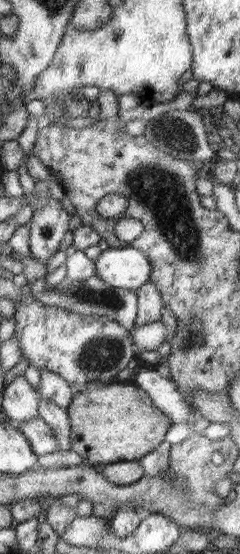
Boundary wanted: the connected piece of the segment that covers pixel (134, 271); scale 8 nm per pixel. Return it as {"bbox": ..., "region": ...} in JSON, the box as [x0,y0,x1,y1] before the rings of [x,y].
{"bbox":[95,246,153,291],"region":[[[103,246],[95,261],[95,275],[102,281],[118,287],[138,291],[151,282],[153,264],[149,256],[138,248],[126,246],[115,248]]]}

